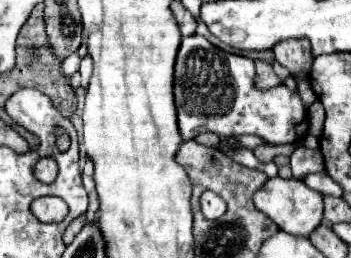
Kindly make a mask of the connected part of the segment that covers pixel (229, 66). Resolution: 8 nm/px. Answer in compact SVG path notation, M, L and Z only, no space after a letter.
M198 34L182 38L180 52L176 58L174 96L176 96L180 134L184 140L194 140L196 134L200 132L214 132L218 136L258 134L268 144L292 144L304 138L308 132L308 114L298 92L290 92L284 84L274 86L270 90L256 90L254 88L254 62L250 58L228 54L212 46L204 36L198 36Z

